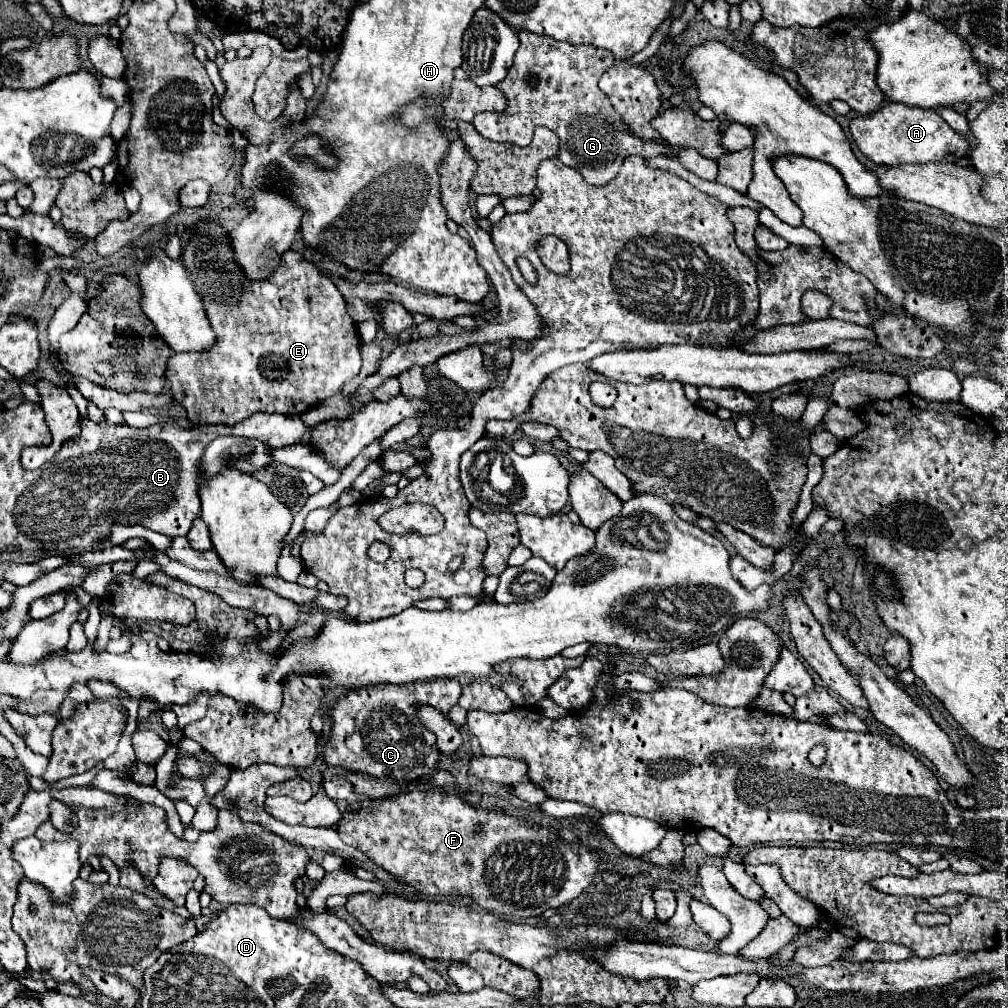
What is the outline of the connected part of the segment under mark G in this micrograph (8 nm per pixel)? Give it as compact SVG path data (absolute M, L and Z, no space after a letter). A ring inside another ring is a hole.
M522 31L518 33L520 37L520 49L514 55L514 63L506 75L496 87L506 95L508 105L504 111L496 113L478 113L472 119L474 129L484 137L494 143L512 143L512 145L530 145L534 130L538 126L548 127L560 135L560 153L558 157L564 161L564 165L570 165L578 169L584 177L586 183L590 185L604 185L610 179L616 177L620 163L628 155L640 155L640 157L670 157L666 149L658 149L658 145L646 145L646 141L638 141L634 133L630 135L630 129L618 121L618 113L610 109L610 101L606 101L606 95L598 89L598 79L602 73L606 73L614 65L614 55L606 49L598 49L592 45L570 45L566 41L558 41L546 35L536 35ZM536 73L538 75L538 85L528 87L528 75Z

